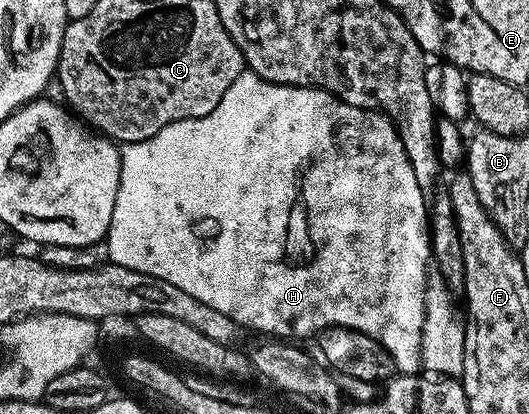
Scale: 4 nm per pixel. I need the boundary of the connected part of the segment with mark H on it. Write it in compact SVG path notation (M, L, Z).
M244 71L240 77L233 79L233 87L229 87L229 91L225 91L225 99L221 99L221 103L217 103L217 107L213 107L213 111L209 111L209 115L166 125L161 132L149 139L124 144L119 154L119 162L121 163L121 183L117 187L117 203L113 203L113 219L105 238L110 264L129 267L133 271L141 271L145 275L157 275L157 279L165 279L169 283L181 287L181 291L185 291L185 295L193 295L193 299L201 299L201 303L215 308L216 311L221 311L221 315L229 315L229 319L233 319L235 324L244 330L256 329L257 332L263 333L259 335L270 335L275 339L299 339L295 337L307 337L310 333L318 335L329 325L340 325L342 329L361 331L365 335L369 335L369 339L381 343L381 347L385 347L385 351L389 351L389 355L395 360L396 368L400 374L418 374L422 370L419 369L422 365L428 369L424 370L431 375L458 378L462 374L465 325L460 314L459 317L455 314L455 305L451 302L452 290L447 288L446 281L439 274L439 268L435 266L435 257L431 253L431 231L427 224L425 199L421 199L421 187L413 175L409 155L405 155L405 147L397 135L395 125L384 113L377 109L353 107L349 103L337 99L332 93L325 92L324 89L317 89L310 85L278 85L272 81L261 79L256 73Z

